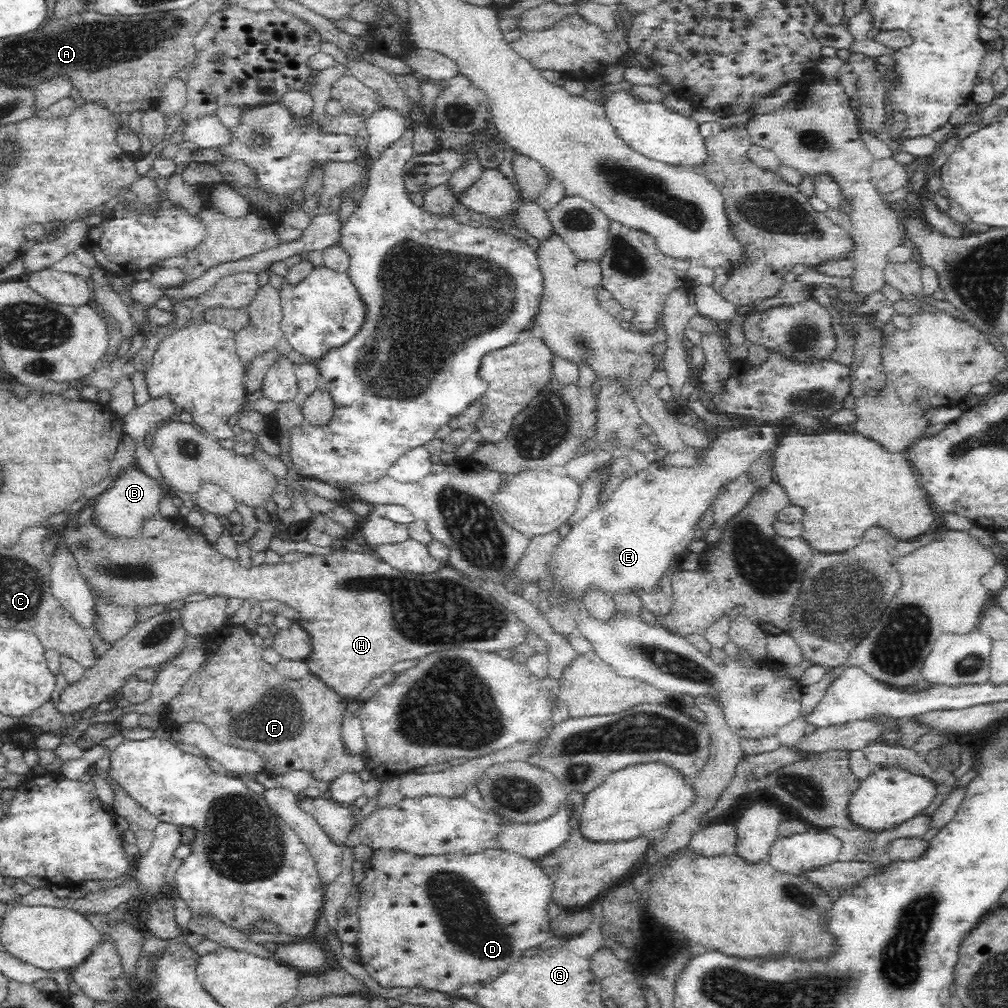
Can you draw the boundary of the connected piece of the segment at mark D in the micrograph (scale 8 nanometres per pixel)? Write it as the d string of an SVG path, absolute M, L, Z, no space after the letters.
M380 847L373 849L373 854L363 863L364 879L359 888L360 929L356 948L360 953L360 964L370 977L384 988L422 986L440 991L450 998L467 997L475 1000L479 988L490 984L496 976L500 976L513 961L520 960L523 952L538 947L552 935L550 934L548 904L551 901L552 881L543 873L541 866L533 859L518 853L503 851L499 847L486 847L475 853L450 851L427 855L416 855L404 849Z

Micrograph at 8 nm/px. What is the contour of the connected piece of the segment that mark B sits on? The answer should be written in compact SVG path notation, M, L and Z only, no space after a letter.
M137 465L127 468L94 503L94 516L97 522L111 536L136 536L140 532L144 517L158 511L158 500L167 490L158 482L142 472Z

